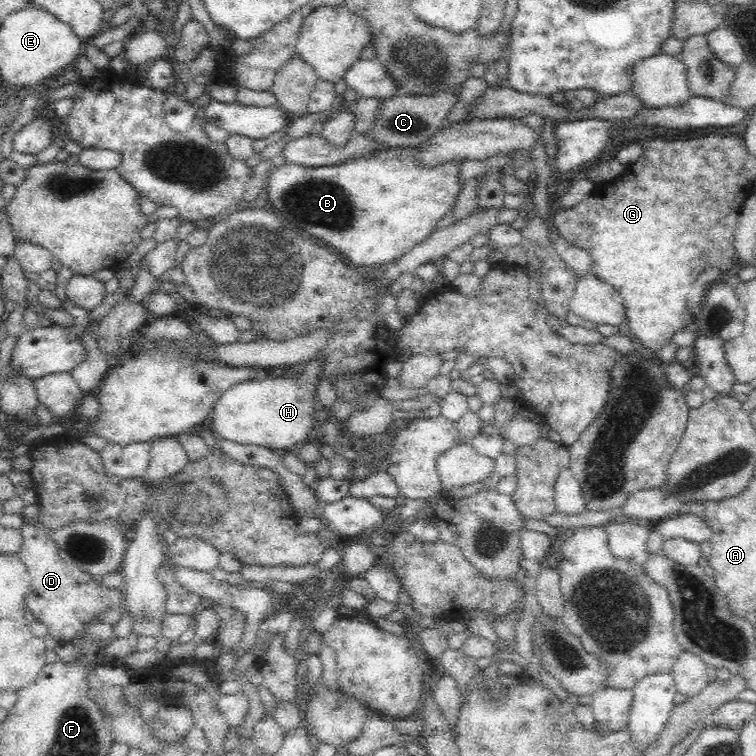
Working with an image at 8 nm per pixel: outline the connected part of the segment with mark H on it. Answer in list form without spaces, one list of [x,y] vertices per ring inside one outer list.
[[[311,362],[306,364],[306,370],[300,372],[300,376],[276,376],[276,374],[270,374],[266,380],[252,380],[248,379],[247,381],[242,382],[242,384],[236,384],[232,388],[225,391],[225,393],[217,400],[212,415],[209,418],[209,421],[212,423],[213,430],[218,432],[219,436],[223,440],[228,440],[234,444],[242,444],[243,446],[260,446],[261,448],[268,448],[269,450],[276,451],[279,453],[285,453],[286,451],[295,450],[297,447],[304,444],[308,441],[308,434],[312,432],[312,426],[314,426],[314,412],[319,412],[319,410],[314,410],[314,388],[316,388],[316,382],[318,382],[318,375],[320,370],[316,370],[316,366],[312,366]]]

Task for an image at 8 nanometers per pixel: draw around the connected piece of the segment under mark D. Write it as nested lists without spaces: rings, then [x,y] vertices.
[[[24,517],[21,536],[23,536],[23,545],[17,552],[17,556],[26,565],[31,580],[28,594],[24,598],[26,607],[28,607],[36,621],[47,626],[48,635],[55,641],[58,641],[59,644],[70,642],[80,630],[85,628],[85,624],[90,624],[94,620],[94,616],[98,612],[102,612],[104,608],[108,608],[108,606],[121,606],[123,604],[124,592],[120,588],[104,589],[104,587],[100,587],[96,583],[96,580],[91,575],[84,572],[80,567],[65,563],[59,555],[56,543],[45,528],[33,522],[28,524],[28,522],[25,522]]]

